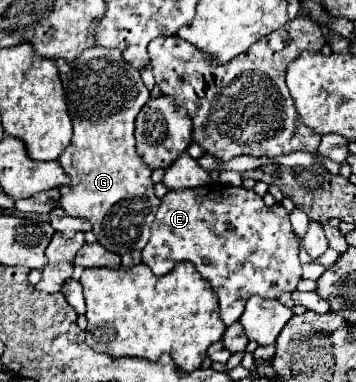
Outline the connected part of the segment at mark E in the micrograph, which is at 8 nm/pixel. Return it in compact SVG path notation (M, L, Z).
M203 186L195 190L167 192L155 214L151 237L143 248L142 259L155 276L169 274L173 266L183 260L191 262L197 272L211 282L215 294L219 296L219 316L225 326L231 326L241 318L245 302L253 294L259 294L261 298L279 298L285 292L293 292L301 280L299 244L291 228L289 214L281 204L265 206L261 196L253 190L245 190L243 186Z

